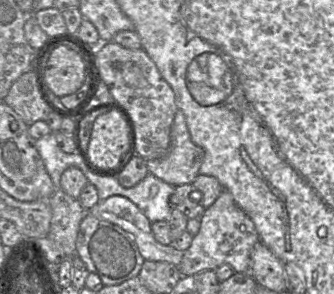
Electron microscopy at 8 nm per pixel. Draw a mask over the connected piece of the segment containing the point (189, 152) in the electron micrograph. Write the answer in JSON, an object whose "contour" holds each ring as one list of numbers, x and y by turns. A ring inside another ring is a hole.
{"contour":[[177,110,169,151,163,158,146,160,148,172,172,186,191,184,200,174,202,161,202,150,192,141,185,115]]}

